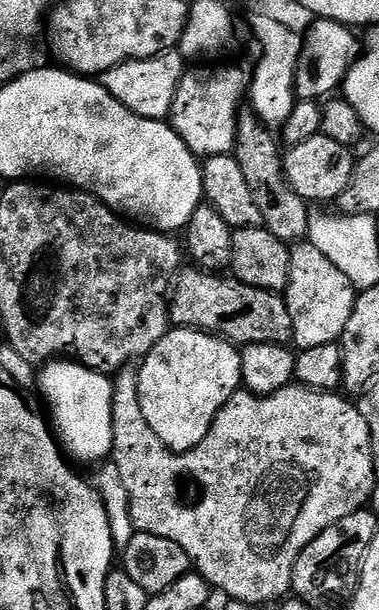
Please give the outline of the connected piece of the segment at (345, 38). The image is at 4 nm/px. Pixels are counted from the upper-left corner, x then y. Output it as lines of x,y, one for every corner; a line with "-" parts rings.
315,19
309,27
300,34
299,52
297,54
297,70
293,90
297,92
298,101
324,102
332,98
333,93
342,88
349,68
359,56
359,37
348,25
340,25
337,21

